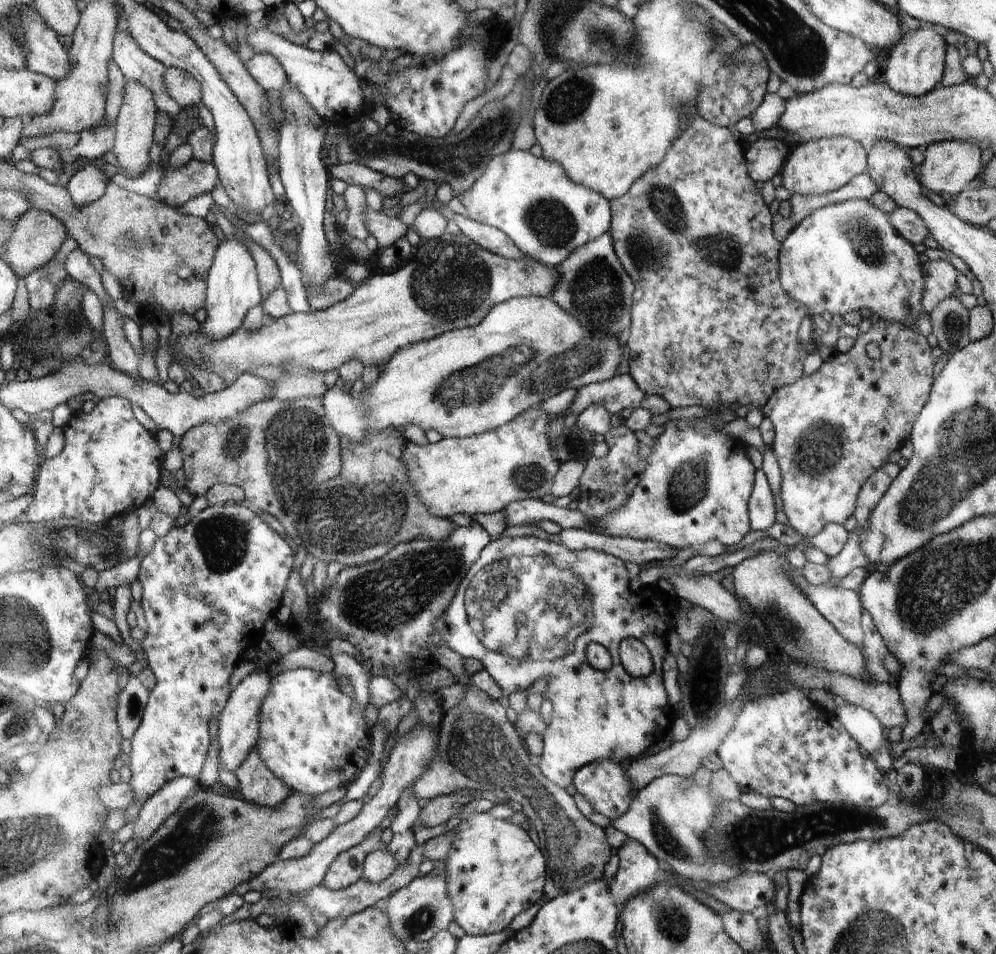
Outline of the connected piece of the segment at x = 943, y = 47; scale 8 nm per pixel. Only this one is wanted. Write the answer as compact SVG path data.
M924 24L916 30L908 30L907 34L889 50L884 76L890 88L912 98L924 96L942 80L945 69L945 58L948 44L944 37L930 24Z

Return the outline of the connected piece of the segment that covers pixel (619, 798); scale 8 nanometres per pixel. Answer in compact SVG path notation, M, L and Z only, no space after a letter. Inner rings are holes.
M597 760L575 772L574 786L595 806L595 812L618 818L628 812L638 795L624 765L611 760Z

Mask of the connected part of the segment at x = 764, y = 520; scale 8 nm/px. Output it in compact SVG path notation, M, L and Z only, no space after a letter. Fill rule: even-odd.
M756 471L755 488L750 498L750 523L752 530L768 530L776 521L775 496L768 485L764 471Z

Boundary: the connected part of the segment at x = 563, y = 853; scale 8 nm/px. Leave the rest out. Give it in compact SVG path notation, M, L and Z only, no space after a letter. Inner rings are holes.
M468 685L460 702L447 711L443 723L439 724L436 753L412 786L416 801L468 789L480 790L482 799L495 804L499 799L494 792L506 792L510 800L520 802L523 813L538 833L539 848L547 861L545 901L577 892L588 883L602 879L604 866L612 856L605 829L586 818L578 810L573 796L550 782L540 767L530 761L524 738L506 717L502 703L478 687Z

